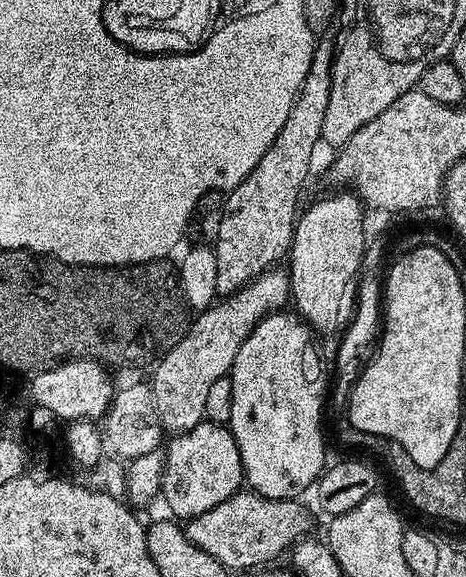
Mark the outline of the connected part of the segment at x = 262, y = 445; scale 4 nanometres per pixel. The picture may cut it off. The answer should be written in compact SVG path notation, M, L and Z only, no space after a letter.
M287 313L270 314L269 317L259 321L257 328L253 328L253 332L245 340L245 344L241 344L241 352L237 352L229 375L233 384L233 416L229 423L229 429L233 440L237 440L237 452L241 452L243 476L246 485L254 493L266 498L295 498L302 490L310 491L318 483L319 476L325 469L325 461L323 462L323 393L325 395L328 393L329 376L327 380L327 374L323 371L323 362L319 359L319 350L315 347L316 335L308 329L298 313Z

